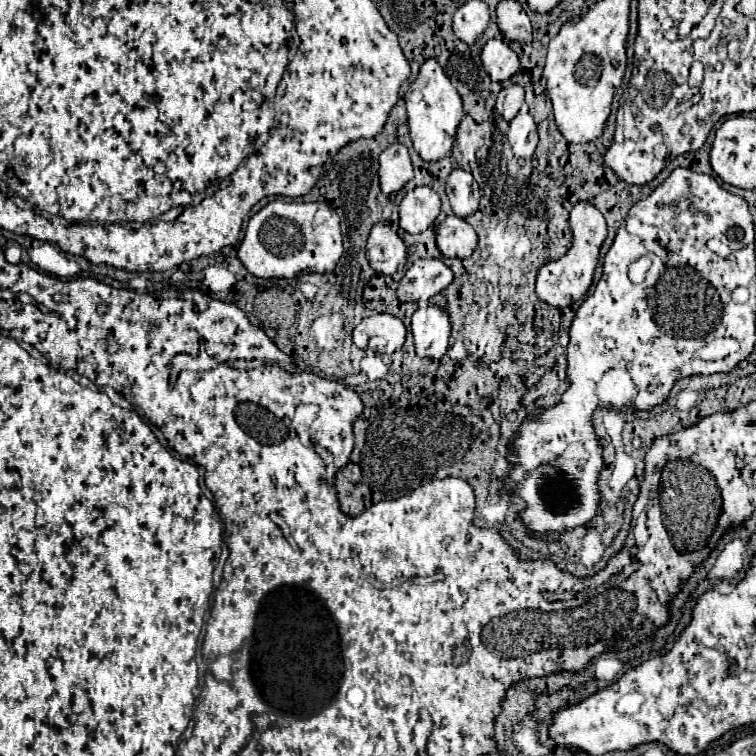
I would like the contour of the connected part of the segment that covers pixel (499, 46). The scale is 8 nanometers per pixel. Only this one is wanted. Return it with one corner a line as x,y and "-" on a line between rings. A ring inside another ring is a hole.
488,40
482,48
482,64
494,82
506,82
520,70
520,60
504,40

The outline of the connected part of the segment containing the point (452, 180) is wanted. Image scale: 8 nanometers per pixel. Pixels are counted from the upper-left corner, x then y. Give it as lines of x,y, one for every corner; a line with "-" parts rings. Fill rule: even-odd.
454,170
446,182
446,194
452,206
452,212
460,218
468,218
478,210
478,184
474,176
466,170

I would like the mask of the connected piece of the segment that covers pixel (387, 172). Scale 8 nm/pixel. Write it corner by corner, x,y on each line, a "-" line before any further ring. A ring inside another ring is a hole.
400,142
388,146
380,154
378,164
380,164
380,168
378,168
380,188
382,188
384,196
392,196
392,194
400,192
404,188
404,184
414,178
408,150

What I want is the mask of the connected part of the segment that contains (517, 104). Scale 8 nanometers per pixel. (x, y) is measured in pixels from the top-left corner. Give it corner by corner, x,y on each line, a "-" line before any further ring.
512,84
512,86
504,88
500,92
500,96
498,96
498,104
502,108
500,110
502,118
510,122
518,114
518,110
522,108
522,104
524,104
524,88
518,86
518,84

